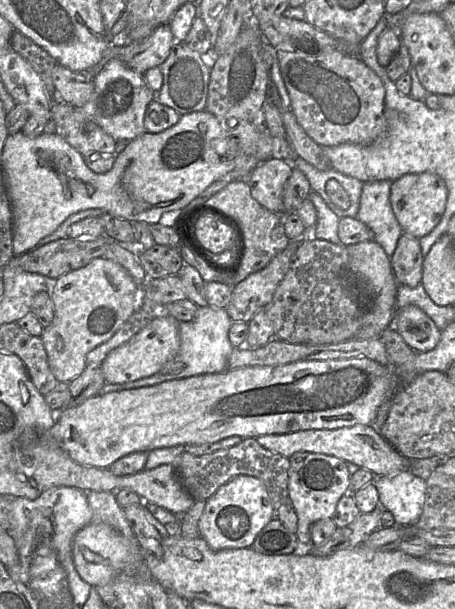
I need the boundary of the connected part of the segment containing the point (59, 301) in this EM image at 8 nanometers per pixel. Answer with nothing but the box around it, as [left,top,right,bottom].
[43,258,140,383]

